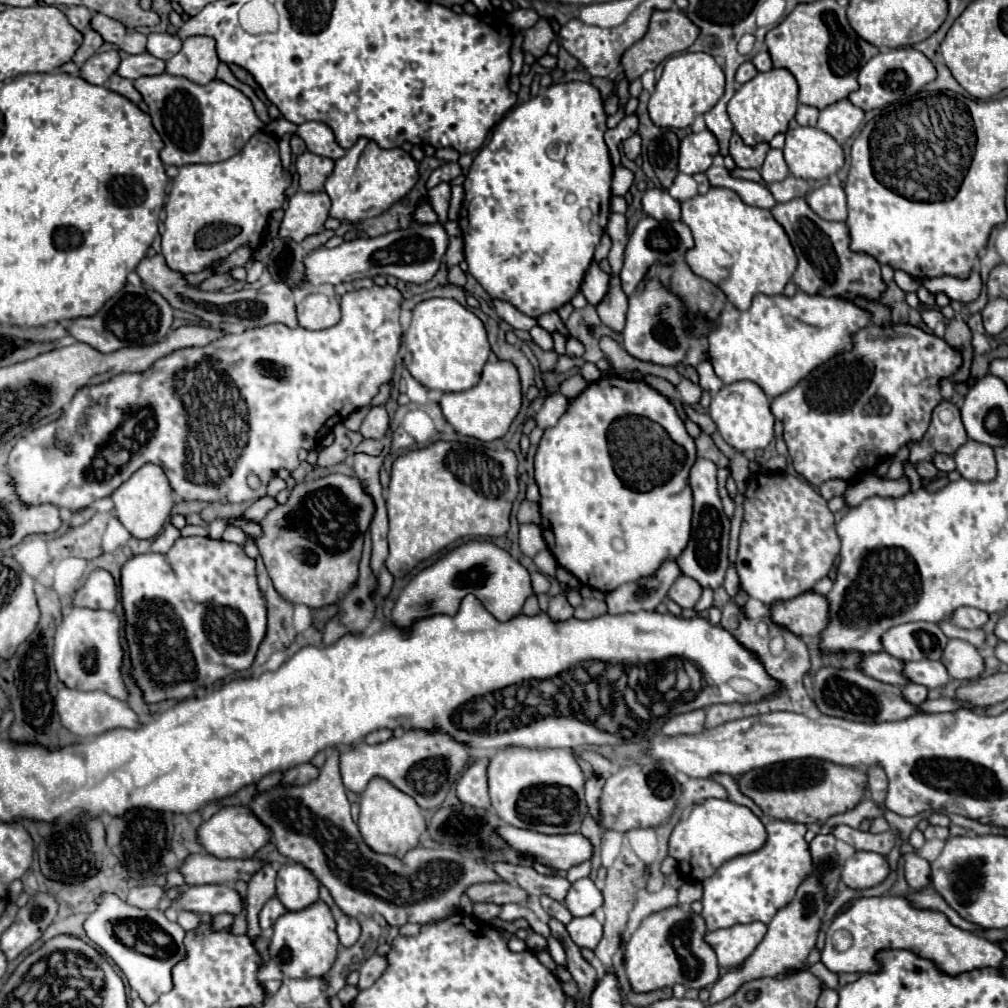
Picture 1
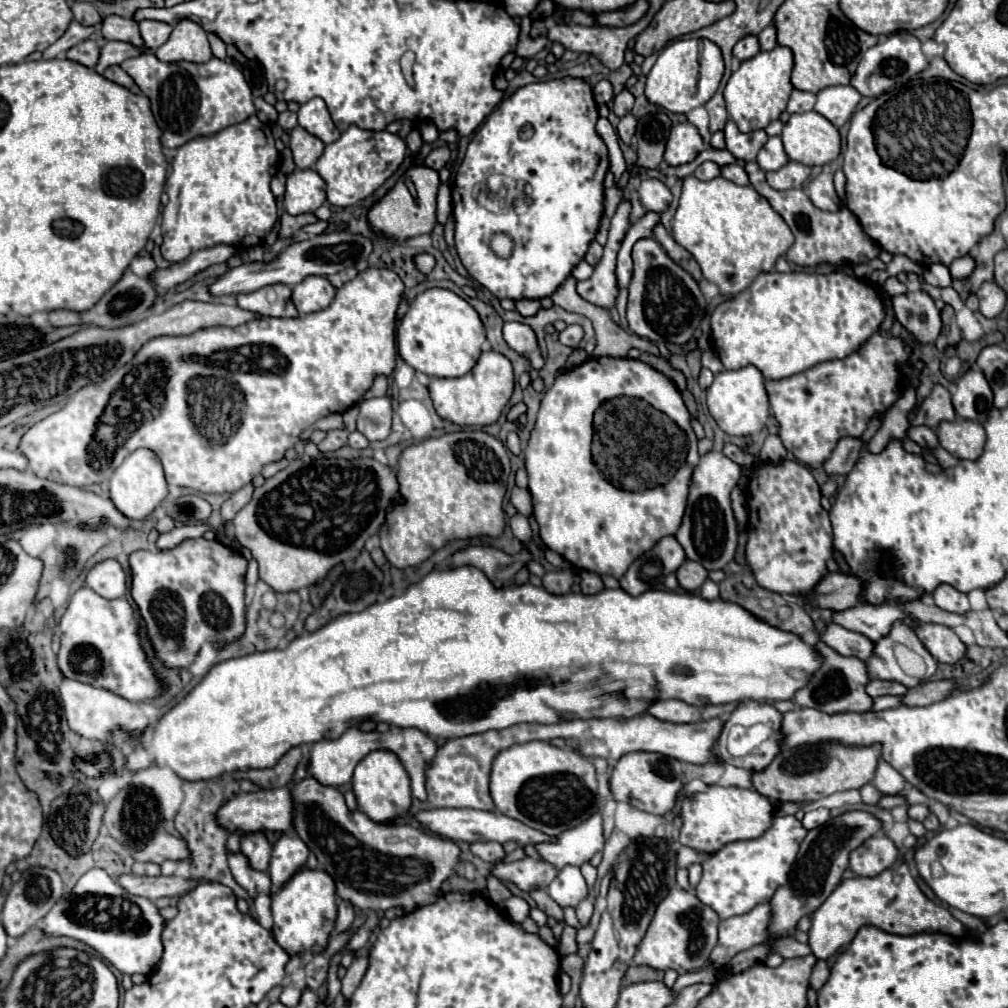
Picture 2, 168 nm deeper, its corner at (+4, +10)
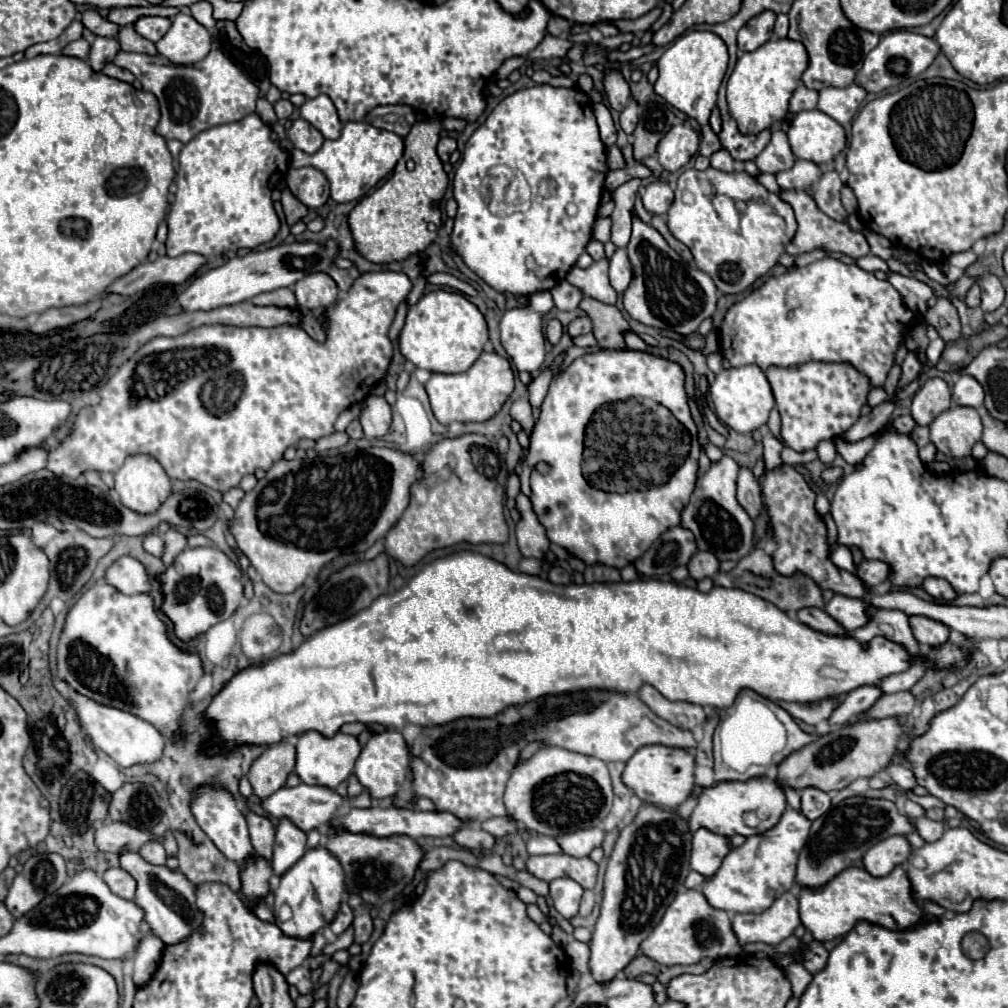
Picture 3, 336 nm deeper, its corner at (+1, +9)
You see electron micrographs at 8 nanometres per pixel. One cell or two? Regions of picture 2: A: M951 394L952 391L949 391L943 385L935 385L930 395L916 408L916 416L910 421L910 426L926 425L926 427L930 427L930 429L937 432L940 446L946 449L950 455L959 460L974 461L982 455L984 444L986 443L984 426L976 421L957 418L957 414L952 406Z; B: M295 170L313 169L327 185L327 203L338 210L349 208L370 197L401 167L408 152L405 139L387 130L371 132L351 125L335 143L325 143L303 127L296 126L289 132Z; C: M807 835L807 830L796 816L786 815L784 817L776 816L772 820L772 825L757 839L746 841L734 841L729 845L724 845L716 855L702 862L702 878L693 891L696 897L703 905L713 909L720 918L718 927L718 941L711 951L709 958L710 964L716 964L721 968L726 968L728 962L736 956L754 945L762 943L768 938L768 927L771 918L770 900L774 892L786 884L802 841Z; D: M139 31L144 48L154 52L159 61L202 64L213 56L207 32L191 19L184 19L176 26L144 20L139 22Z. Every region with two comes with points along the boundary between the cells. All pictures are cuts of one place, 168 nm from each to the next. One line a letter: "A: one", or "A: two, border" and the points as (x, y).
A: two, border (957, 420), (944, 420), (936, 430)
B: two, border (325, 145), (323, 151), (313, 164), (313, 168)
C: two, border (769, 902), (758, 903), (741, 914), (720, 920)
D: two, border (174, 26), (167, 39), (155, 52)

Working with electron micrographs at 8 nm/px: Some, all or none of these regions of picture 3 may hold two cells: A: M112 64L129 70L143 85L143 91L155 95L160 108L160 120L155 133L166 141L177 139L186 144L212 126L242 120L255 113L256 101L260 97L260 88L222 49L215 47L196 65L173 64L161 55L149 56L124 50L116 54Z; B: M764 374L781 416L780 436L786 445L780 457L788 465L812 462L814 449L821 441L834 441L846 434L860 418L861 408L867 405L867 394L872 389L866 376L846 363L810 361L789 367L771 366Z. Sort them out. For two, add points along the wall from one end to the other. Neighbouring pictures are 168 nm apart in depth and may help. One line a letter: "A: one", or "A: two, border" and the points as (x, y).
A: one
B: two, border (785, 445), (797, 451), (809, 448), (813, 450)

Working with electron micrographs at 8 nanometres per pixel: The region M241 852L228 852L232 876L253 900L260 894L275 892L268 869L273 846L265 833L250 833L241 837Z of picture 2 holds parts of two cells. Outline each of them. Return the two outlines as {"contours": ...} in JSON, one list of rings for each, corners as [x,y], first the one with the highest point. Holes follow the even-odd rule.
{"contours":[[[[250,833],[241,838],[241,853],[247,857],[250,867],[268,872],[273,846],[265,833]]],[[[228,852],[227,860],[236,883],[245,889],[253,900],[260,894],[270,897],[272,892],[275,892],[269,873],[252,869],[247,857],[241,852]]]]}

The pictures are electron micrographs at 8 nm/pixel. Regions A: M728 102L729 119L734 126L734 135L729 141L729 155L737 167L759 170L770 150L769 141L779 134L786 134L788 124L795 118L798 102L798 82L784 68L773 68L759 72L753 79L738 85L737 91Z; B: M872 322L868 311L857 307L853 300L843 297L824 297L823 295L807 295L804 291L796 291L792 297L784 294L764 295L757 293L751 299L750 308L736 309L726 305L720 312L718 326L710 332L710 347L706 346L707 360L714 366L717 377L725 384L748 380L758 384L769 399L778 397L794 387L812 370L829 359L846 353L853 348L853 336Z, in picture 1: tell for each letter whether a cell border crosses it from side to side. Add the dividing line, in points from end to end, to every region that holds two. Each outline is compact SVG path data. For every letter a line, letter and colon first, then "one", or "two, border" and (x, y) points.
A: two, border (735, 131), (745, 144), (752, 145), (758, 142), (767, 142)
B: one

